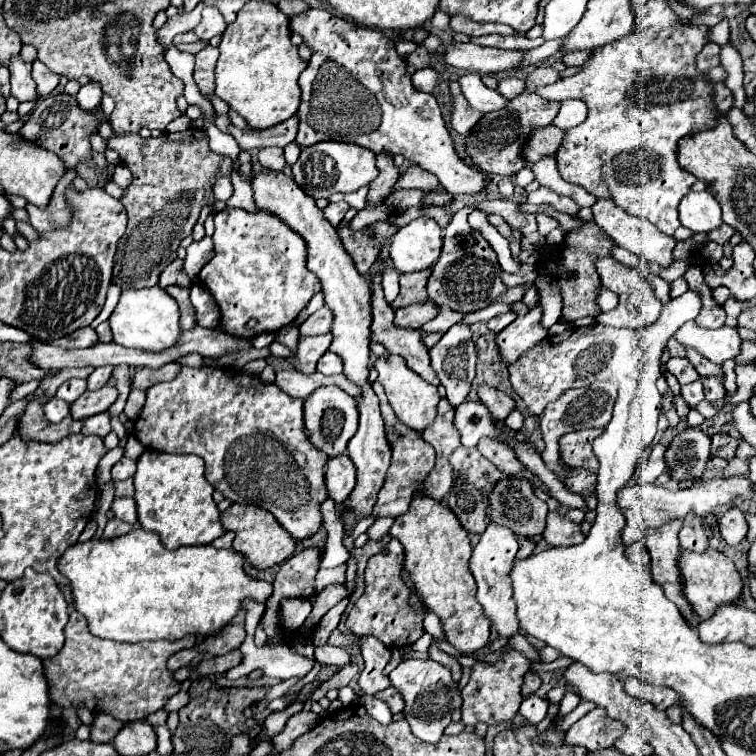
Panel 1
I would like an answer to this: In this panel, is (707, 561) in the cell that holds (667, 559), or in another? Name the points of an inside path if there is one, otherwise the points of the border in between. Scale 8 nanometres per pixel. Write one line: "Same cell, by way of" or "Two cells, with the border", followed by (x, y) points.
Two cells, with the border (682, 549), (680, 556), (678, 556), (682, 596), (685, 596), (690, 608), (693, 609), (696, 616), (700, 617), (700, 620)

